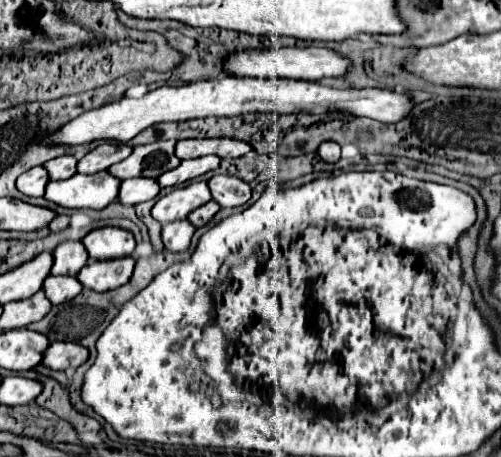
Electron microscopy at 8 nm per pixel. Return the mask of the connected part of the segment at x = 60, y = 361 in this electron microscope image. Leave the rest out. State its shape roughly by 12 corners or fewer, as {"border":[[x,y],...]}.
{"border":[[53,342],[43,364],[51,370],[77,368],[89,350],[75,342]]}

